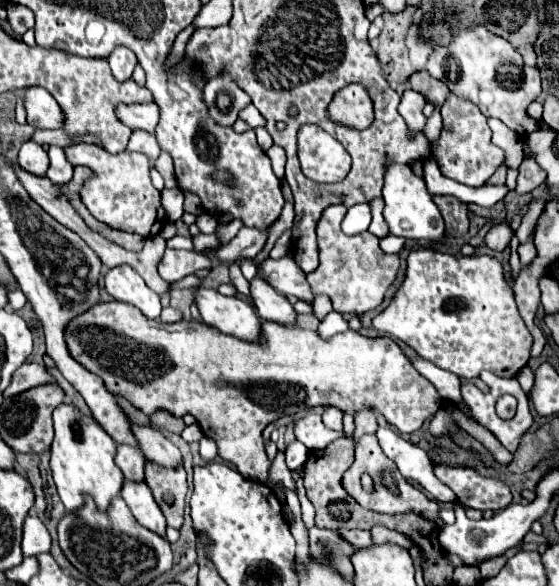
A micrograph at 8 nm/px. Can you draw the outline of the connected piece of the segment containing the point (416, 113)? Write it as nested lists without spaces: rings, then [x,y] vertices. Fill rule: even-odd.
[[[416,92],[402,94],[402,102],[398,106],[398,112],[406,120],[410,130],[414,130],[414,132],[422,132],[422,128],[426,124],[426,116],[422,114],[424,104],[426,104],[426,100]]]

